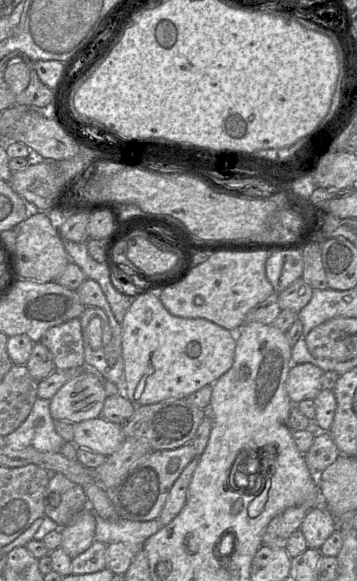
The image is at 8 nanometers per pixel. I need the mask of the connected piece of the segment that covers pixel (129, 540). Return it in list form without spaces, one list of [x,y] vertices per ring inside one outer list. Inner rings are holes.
[[[95,511],[93,515],[96,521],[96,541],[106,545],[121,542],[134,554],[143,549],[145,541],[162,527],[157,520],[132,521],[119,518],[108,521],[101,518]]]

